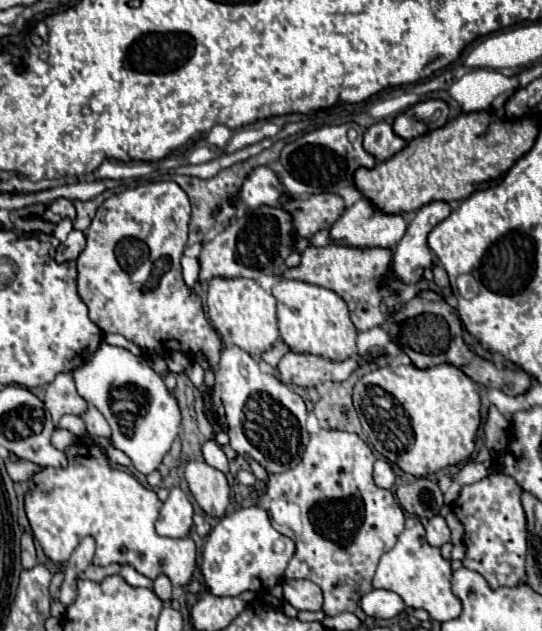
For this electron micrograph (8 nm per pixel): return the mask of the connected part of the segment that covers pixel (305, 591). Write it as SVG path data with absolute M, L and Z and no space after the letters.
M285 579L281 587L285 601L291 603L297 611L321 611L321 589L309 579Z

